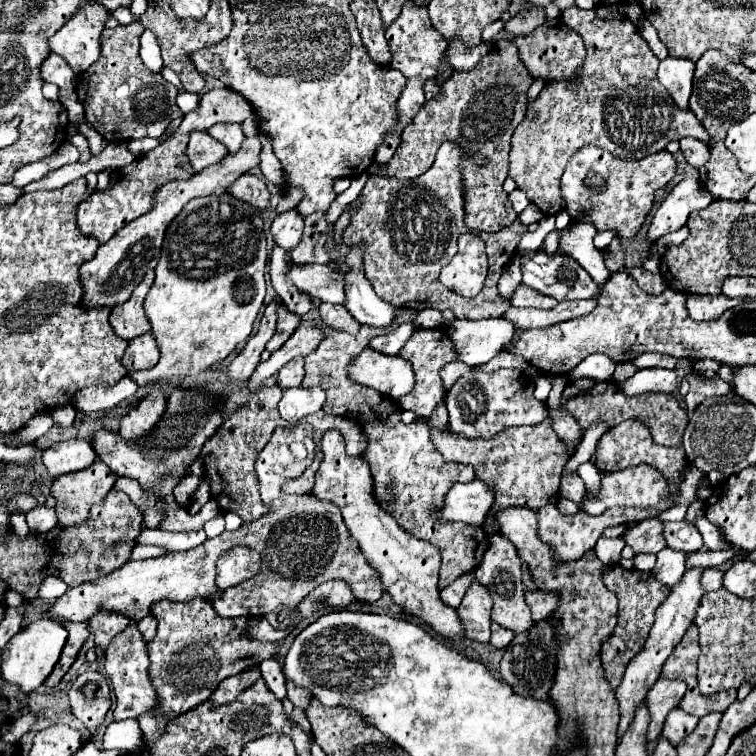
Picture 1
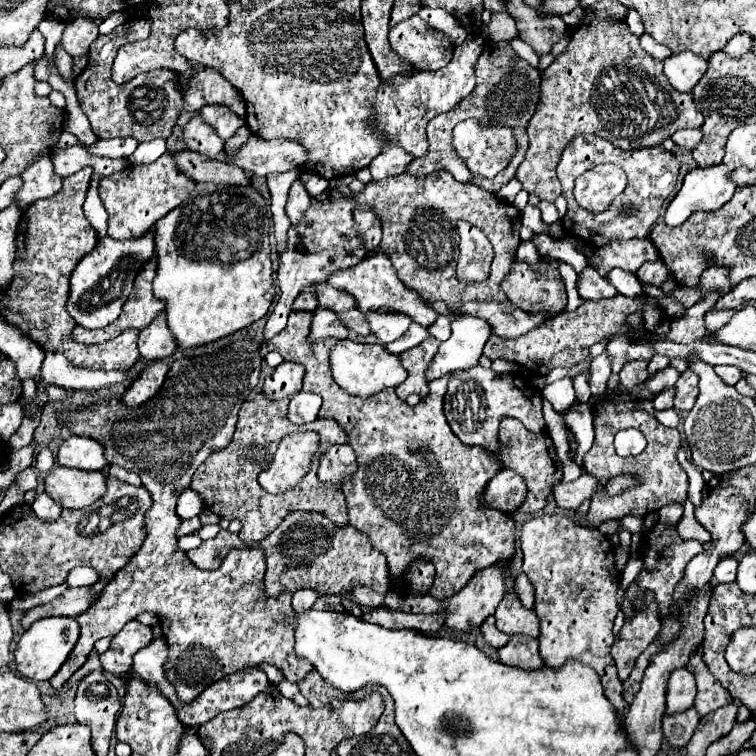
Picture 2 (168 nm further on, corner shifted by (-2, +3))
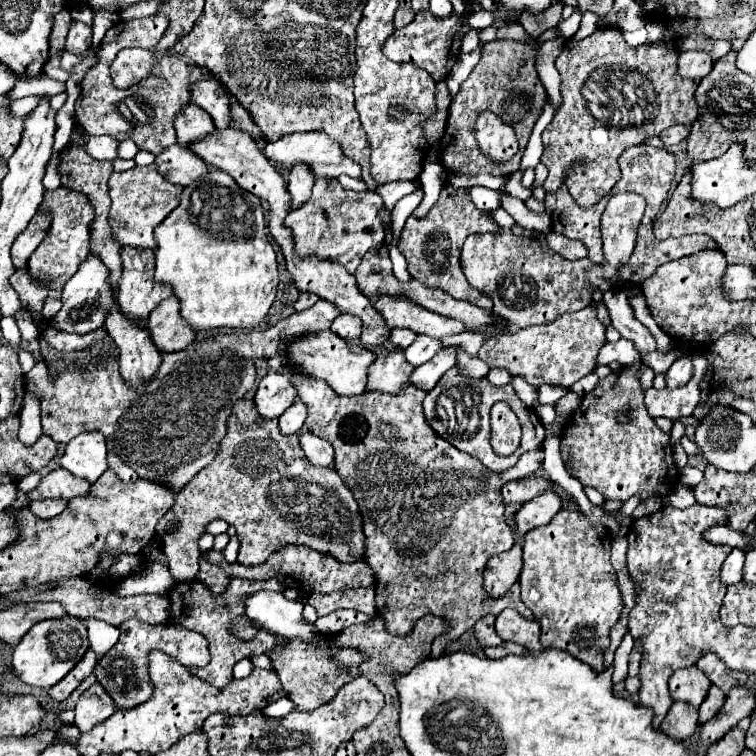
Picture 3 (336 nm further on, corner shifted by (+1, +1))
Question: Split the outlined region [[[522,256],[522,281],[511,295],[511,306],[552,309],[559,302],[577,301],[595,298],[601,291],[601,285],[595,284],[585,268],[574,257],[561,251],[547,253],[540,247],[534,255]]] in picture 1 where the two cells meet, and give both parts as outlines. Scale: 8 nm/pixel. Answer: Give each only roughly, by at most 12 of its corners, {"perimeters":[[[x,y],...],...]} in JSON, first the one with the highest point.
{"perimeters":[[[540,247],[522,256],[521,284],[557,302],[595,298],[574,257]],[[521,283],[509,301],[514,307],[552,309],[555,298]]]}

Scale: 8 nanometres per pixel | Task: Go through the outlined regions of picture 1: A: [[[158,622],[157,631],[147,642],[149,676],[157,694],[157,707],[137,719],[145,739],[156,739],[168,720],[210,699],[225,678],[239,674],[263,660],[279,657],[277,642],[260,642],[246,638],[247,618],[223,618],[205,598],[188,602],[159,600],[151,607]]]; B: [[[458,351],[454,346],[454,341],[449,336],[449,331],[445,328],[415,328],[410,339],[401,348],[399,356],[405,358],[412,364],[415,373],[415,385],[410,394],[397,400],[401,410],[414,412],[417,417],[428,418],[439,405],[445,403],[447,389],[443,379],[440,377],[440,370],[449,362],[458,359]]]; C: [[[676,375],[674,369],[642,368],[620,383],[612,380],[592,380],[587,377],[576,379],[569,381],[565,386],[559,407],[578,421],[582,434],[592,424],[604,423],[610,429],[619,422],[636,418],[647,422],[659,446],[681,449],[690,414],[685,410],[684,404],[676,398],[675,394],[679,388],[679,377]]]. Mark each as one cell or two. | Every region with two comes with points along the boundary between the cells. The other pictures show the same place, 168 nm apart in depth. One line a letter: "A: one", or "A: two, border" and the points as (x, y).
A: one
B: one
C: two, border (618, 383), (617, 385), (630, 396), (645, 391), (675, 393)

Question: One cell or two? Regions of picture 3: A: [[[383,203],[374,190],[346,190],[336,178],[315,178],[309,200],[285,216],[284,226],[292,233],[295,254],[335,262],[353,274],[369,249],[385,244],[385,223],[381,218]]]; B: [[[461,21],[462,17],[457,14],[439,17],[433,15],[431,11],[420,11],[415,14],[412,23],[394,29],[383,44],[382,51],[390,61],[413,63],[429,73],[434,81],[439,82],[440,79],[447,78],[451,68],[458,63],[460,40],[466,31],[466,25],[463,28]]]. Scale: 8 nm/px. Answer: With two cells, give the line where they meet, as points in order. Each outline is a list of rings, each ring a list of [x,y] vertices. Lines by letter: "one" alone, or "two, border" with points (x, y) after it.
A: one
B: one

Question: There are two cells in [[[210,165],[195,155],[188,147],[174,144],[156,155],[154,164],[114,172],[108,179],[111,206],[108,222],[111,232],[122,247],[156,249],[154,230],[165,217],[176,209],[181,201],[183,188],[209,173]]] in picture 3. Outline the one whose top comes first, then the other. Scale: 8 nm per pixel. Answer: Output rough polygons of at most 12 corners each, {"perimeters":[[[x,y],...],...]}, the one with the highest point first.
{"perimeters":[[[174,144],[156,155],[166,181],[194,184],[210,165],[188,147]],[[154,164],[111,174],[108,222],[122,247],[156,249],[183,186]]]}

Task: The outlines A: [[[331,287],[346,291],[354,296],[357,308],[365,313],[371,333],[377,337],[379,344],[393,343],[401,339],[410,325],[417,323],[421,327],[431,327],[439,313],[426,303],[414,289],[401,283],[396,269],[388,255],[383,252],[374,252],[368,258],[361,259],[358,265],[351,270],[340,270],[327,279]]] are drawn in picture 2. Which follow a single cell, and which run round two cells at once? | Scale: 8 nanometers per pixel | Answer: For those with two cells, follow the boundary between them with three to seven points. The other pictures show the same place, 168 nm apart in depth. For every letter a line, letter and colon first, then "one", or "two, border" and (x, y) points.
A: two, border (365, 314), (371, 312), (403, 313), (413, 321)

